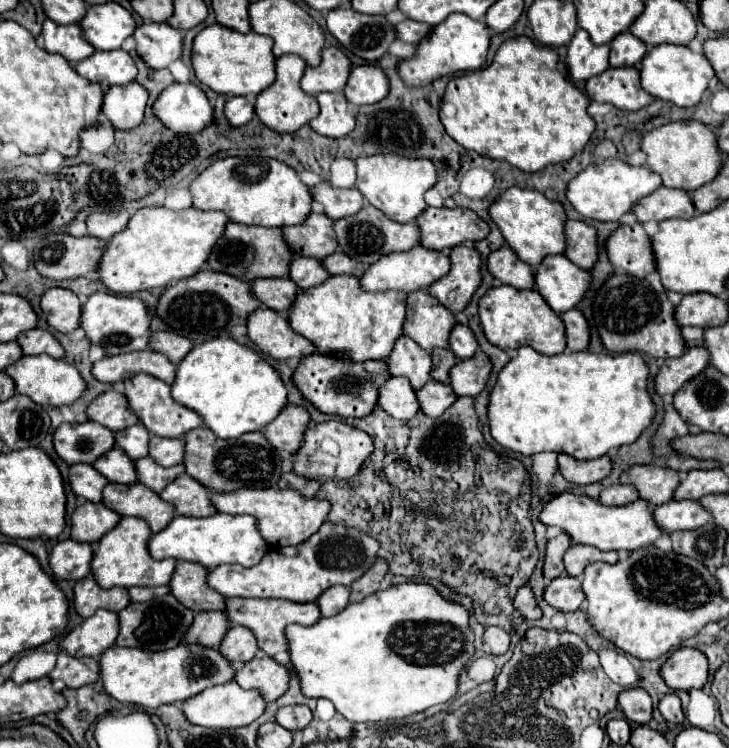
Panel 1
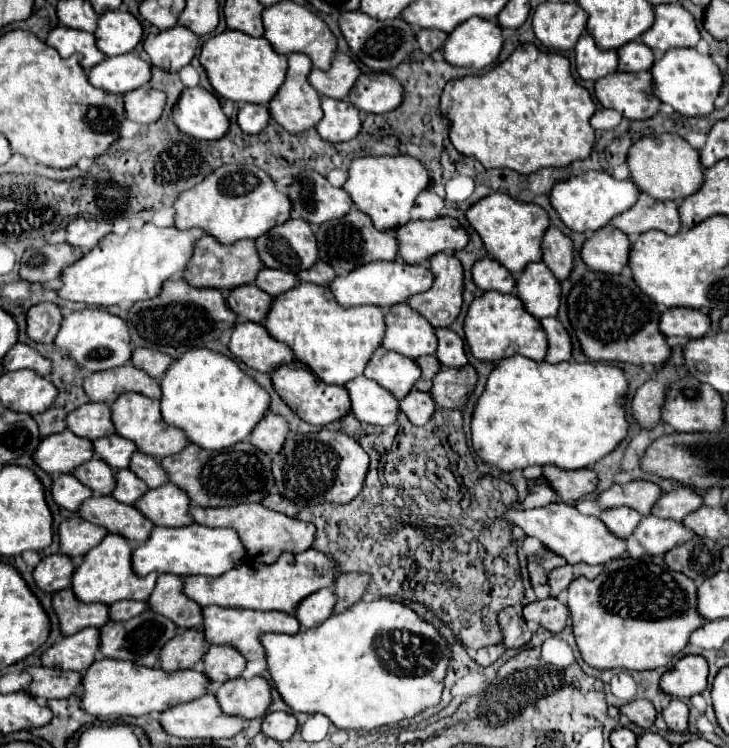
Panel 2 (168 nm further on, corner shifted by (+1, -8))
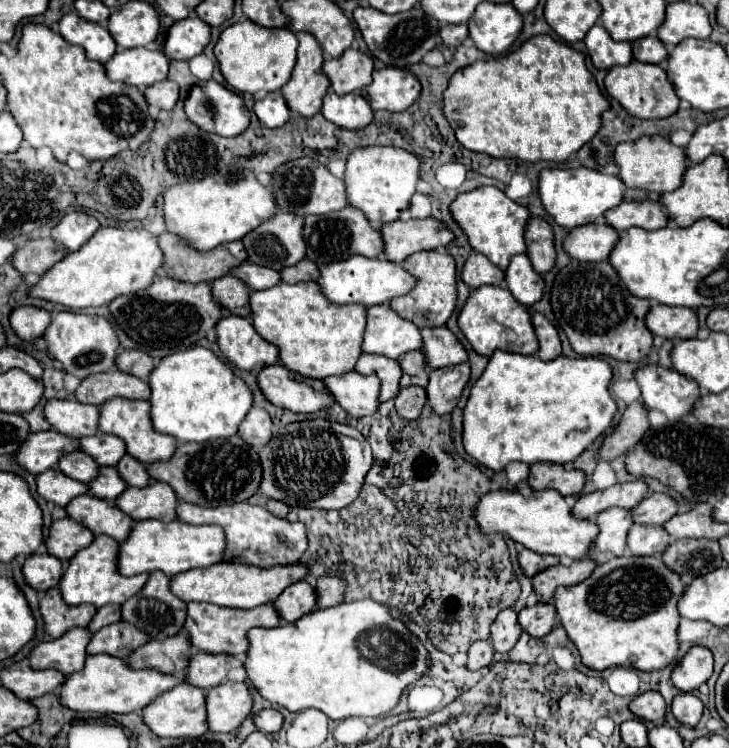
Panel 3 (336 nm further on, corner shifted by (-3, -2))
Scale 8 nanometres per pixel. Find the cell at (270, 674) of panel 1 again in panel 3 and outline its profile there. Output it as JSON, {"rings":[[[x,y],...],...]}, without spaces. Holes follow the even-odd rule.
{"rings":[[[226,680],[206,692],[208,726],[212,732],[236,730],[252,712],[252,692],[248,682]]]}

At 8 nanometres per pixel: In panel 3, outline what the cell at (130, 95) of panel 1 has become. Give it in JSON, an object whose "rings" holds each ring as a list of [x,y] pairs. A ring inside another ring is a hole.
{"rings":[[[162,80],[162,82],[148,86],[144,90],[144,96],[146,96],[146,102],[150,106],[156,106],[160,110],[172,110],[180,98],[178,96],[178,84],[170,82],[170,80]]]}

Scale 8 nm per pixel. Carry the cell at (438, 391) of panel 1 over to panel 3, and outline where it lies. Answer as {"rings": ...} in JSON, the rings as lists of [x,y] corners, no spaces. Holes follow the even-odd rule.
{"rings":[[[420,386],[402,388],[400,394],[394,398],[394,402],[396,402],[396,412],[402,418],[414,420],[414,418],[418,418],[422,408],[426,406],[426,390]]]}

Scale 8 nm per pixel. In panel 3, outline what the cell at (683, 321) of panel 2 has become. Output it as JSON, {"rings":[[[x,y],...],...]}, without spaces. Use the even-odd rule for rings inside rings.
{"rings":[[[654,304],[646,316],[646,326],[654,330],[656,336],[672,338],[694,338],[698,332],[698,316],[694,310],[682,306],[662,306]]]}

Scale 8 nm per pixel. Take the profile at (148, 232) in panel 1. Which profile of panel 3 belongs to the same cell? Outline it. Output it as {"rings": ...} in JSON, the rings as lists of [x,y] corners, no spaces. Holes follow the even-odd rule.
{"rings":[[[100,228],[80,250],[68,254],[64,260],[52,266],[42,280],[30,288],[30,294],[66,308],[102,306],[110,304],[122,294],[134,294],[150,286],[162,262],[164,254],[158,246],[158,234],[138,228]]]}

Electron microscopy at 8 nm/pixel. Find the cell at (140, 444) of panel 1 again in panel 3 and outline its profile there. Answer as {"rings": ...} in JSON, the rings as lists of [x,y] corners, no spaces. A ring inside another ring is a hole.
{"rings":[[[94,434],[80,440],[80,450],[90,454],[100,466],[116,466],[118,458],[126,454],[126,444],[122,438],[114,438],[110,434]]]}

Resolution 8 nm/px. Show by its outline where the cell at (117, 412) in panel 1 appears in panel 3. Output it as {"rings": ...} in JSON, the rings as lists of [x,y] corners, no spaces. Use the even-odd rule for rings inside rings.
{"rings":[[[50,400],[44,408],[46,420],[62,434],[84,438],[98,432],[98,406],[82,404],[78,400]]]}

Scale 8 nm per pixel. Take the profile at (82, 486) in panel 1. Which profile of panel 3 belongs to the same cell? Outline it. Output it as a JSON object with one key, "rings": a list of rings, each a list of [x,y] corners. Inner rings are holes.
{"rings":[[[52,468],[52,470],[46,470],[46,472],[38,474],[36,484],[38,484],[38,494],[44,500],[50,500],[58,506],[66,506],[72,498],[76,498],[80,494],[86,494],[90,490],[88,484],[82,484],[74,478],[68,478],[58,468],[56,470]]]}

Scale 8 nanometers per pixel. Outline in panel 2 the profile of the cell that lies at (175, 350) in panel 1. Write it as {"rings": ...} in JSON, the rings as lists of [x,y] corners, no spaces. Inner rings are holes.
{"rings":[[[136,348],[132,352],[132,360],[130,360],[136,368],[144,370],[148,376],[152,378],[160,378],[162,372],[166,372],[166,368],[170,366],[172,358],[160,350],[148,350],[148,348]]]}

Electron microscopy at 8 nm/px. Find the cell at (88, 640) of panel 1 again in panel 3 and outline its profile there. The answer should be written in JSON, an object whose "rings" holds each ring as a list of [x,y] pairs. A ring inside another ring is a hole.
{"rings":[[[72,628],[56,640],[40,642],[30,654],[30,666],[34,670],[54,668],[62,674],[74,674],[82,670],[86,662],[86,646],[90,636],[88,628]]]}

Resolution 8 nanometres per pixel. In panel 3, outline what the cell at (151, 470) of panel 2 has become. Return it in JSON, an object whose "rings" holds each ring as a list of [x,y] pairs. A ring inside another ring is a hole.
{"rings":[[[128,454],[116,464],[120,476],[128,482],[128,486],[146,486],[150,484],[150,474],[148,474],[148,466],[142,462],[136,462],[136,458],[128,458]]]}

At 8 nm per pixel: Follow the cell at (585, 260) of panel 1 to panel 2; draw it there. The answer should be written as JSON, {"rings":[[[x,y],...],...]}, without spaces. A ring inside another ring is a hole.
{"rings":[[[548,226],[542,236],[542,262],[558,280],[566,280],[572,272],[572,240],[556,226]]]}

